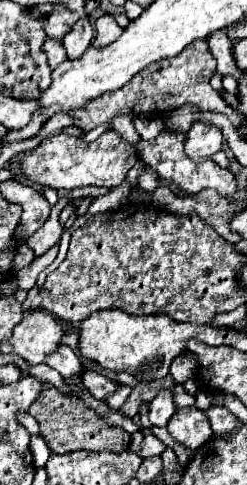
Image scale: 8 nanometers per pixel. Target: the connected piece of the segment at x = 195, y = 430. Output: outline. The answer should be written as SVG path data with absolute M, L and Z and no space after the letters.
M195 406L177 410L177 412L173 414L167 430L169 430L171 438L173 438L177 444L185 446L187 450L197 450L197 448L203 446L203 444L211 438L211 434L213 434L205 412L199 410L199 408L195 408Z

